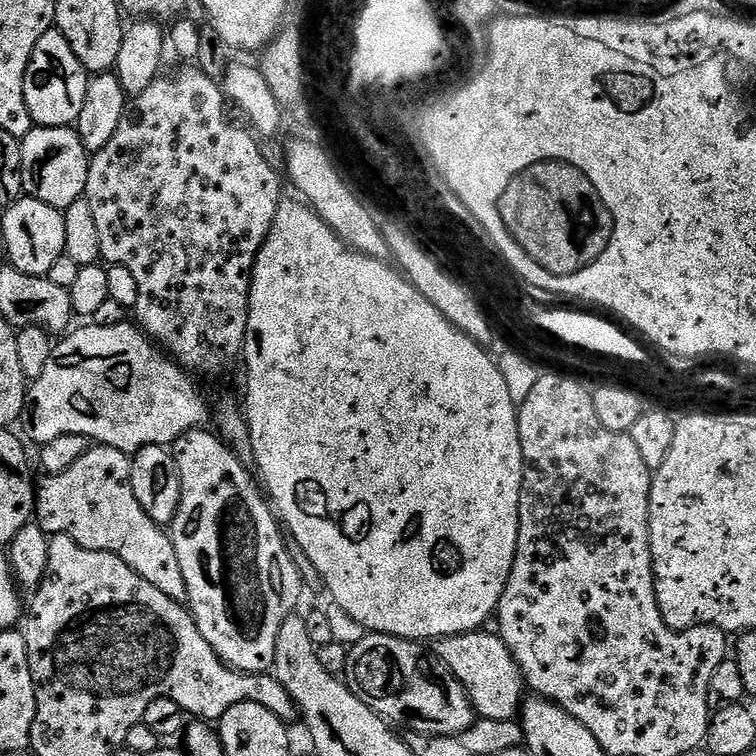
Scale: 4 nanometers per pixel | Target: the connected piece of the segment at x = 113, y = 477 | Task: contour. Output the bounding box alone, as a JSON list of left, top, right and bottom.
[35,446,187,601]

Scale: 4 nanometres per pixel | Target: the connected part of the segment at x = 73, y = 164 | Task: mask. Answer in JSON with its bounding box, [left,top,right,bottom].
[20,126,90,210]

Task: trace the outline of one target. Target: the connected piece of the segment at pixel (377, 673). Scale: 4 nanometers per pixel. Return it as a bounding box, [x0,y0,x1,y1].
[343,632,478,737]

